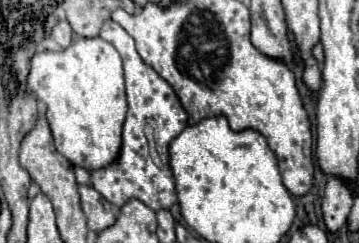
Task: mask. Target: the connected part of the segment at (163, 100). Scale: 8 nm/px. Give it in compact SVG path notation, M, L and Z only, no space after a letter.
M106 20L100 30L100 38L114 44L114 48L120 52L124 60L128 114L122 132L120 156L112 166L92 172L92 186L116 208L122 208L132 198L142 200L152 210L170 208L176 202L176 182L168 150L170 142L186 128L188 114L180 106L180 100L176 98L170 84L142 62L142 58L136 52L134 38L120 24L116 24L114 20Z

